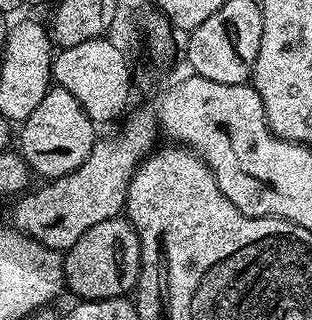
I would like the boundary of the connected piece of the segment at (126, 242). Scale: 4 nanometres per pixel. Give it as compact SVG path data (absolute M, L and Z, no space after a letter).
M124 216L102 220L102 224L86 228L64 254L64 285L85 302L131 295L139 278L140 233Z

